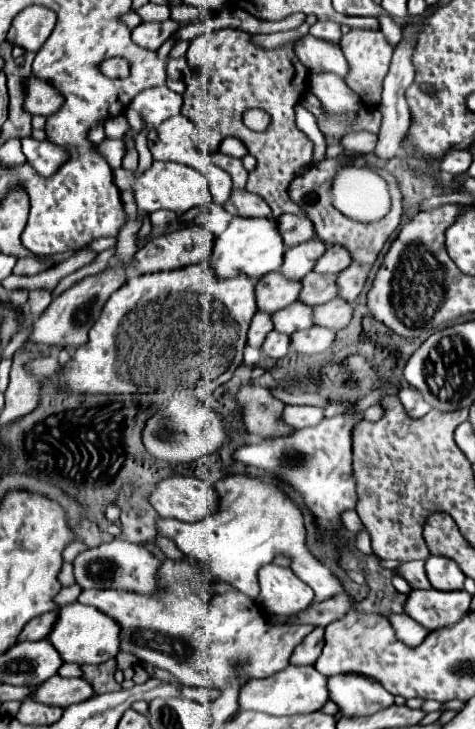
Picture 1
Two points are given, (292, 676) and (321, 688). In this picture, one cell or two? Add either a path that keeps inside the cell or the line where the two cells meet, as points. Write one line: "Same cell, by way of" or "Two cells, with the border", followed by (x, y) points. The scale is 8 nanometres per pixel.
Same cell, by way of (311, 687)

